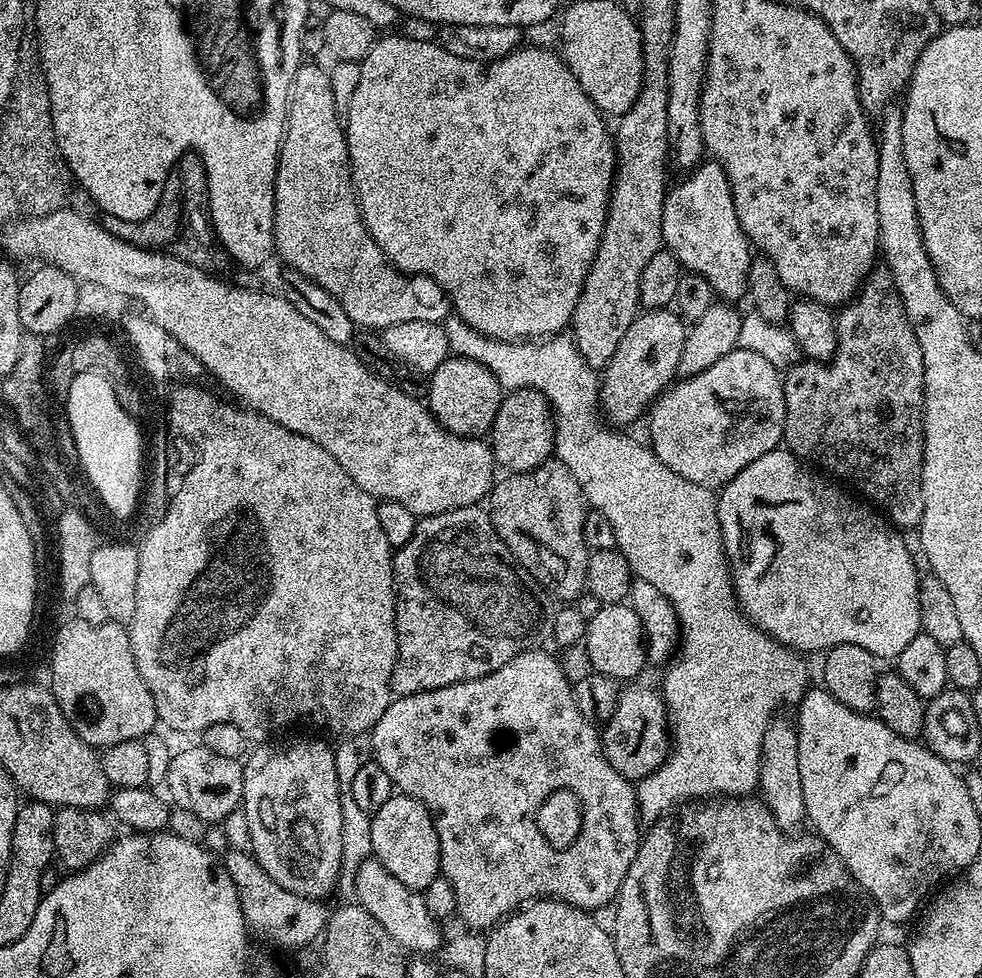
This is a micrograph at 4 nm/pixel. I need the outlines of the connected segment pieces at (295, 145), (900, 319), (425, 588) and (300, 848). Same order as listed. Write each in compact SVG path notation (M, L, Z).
M316 62L301 63L292 79L292 95L288 98L288 123L284 125L284 140L280 143L280 161L276 163L274 234L275 251L288 263L285 265L334 294L342 310L350 314L353 325L364 330L383 330L406 322L410 274L392 267L384 257L383 250L366 230L364 219L360 216L360 206L356 203L356 189L352 186L348 138L346 131L338 126L330 76Z
M877 267L868 275L868 279L864 281L860 291L835 313L835 322L837 348L832 359L827 363L801 359L799 363L787 369L786 375L783 377L784 397L786 398L786 426L784 427L783 443L788 451L799 456L809 465L815 466L817 469L825 468L825 470L820 470L825 473L833 472L833 474L828 473L833 477L841 476L845 480L845 482L843 481L845 485L853 484L857 488L857 490L855 489L857 493L865 492L869 496L867 499L897 529L919 529L922 510L924 509L922 506L922 458L924 457L924 363L922 362L922 346L918 346L918 338L914 338L914 330L906 318L906 310L902 306L902 298L896 289L896 282L887 267Z
M483 507L455 508L442 514L419 517L416 521L414 535L410 537L410 542L406 542L406 546L395 549L392 558L392 573L396 583L396 633L398 634L398 654L392 675L392 691L396 696L429 692L430 690L438 690L442 686L482 678L486 674L498 670L498 666L506 666L506 662L510 662L510 658L523 652L539 649L543 645L540 643L544 639L547 641L552 635L553 601L543 586L513 558L510 550L502 542L502 538L498 538L492 525L492 519L488 517L488 513Z
M300 736L297 740L279 740L253 747L243 761L242 812L244 810L248 836L252 839L250 851L262 870L266 870L278 886L307 900L324 900L332 891L337 891L342 862L342 815L334 748L331 743L311 740L308 736Z

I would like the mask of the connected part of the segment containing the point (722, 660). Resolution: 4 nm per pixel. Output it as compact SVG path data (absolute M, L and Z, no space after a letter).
M455 314L445 316L442 323L446 330L446 342L451 355L461 356L462 358L474 358L474 362L482 362L482 366L486 366L490 370L490 374L494 374L494 378L498 378L501 389L508 392L516 392L520 388L533 388L541 392L551 402L552 415L556 417L555 459L562 461L566 466L566 470L570 470L570 474L574 474L574 478L578 478L578 486L582 486L584 499L588 501L595 511L601 512L610 522L612 533L616 539L616 548L628 559L628 565L632 567L633 577L637 580L650 582L650 586L662 590L662 594L666 594L666 598L674 606L676 617L680 619L682 639L679 641L678 651L675 653L671 663L663 669L663 672L665 672L662 695L665 704L668 706L670 751L662 762L662 766L658 766L649 776L642 777L635 785L636 806L640 810L641 817L645 821L655 822L667 817L671 813L668 811L675 804L681 803L680 805L683 805L685 802L700 802L705 798L744 798L749 794L755 793L760 783L762 738L777 715L776 707L783 700L788 704L792 704L791 706L799 705L800 700L804 697L804 693L810 687L810 681L808 681L808 672L804 669L803 662L800 661L803 660L801 653L793 652L791 648L788 648L785 644L780 644L773 636L768 636L765 632L761 632L741 612L740 606L736 602L736 591L732 589L732 574L728 571L728 559L724 553L722 530L720 529L718 514L716 513L717 497L714 495L713 489L698 486L698 482L686 482L686 478L682 478L682 474L674 474L674 470L670 470L670 466L666 466L661 460L657 460L656 455L653 454L651 447L647 443L641 442L639 444L634 437L627 436L624 433L627 431L617 430L615 427L605 423L601 413L598 411L601 377L598 375L597 369L591 368L582 358L582 354L578 354L576 344L573 342L571 335L557 334L539 340L495 340L486 334L478 334L478 330L474 330L461 316Z

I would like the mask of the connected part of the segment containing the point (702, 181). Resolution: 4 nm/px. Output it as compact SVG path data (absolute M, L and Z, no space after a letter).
M701 162L685 180L667 189L662 206L663 247L678 258L681 269L702 274L721 301L736 302L748 290L748 271L754 255L738 222L728 176L715 162Z

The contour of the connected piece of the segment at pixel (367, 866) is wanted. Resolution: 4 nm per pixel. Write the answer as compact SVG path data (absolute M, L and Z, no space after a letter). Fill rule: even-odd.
M369 858L358 866L355 903L361 904L366 914L371 914L383 926L386 934L390 934L390 938L394 938L394 942L398 942L408 954L436 954L439 953L442 943L441 925L438 920L436 924L427 902L422 897L424 896L419 891L406 887L398 878L394 878L378 859Z

